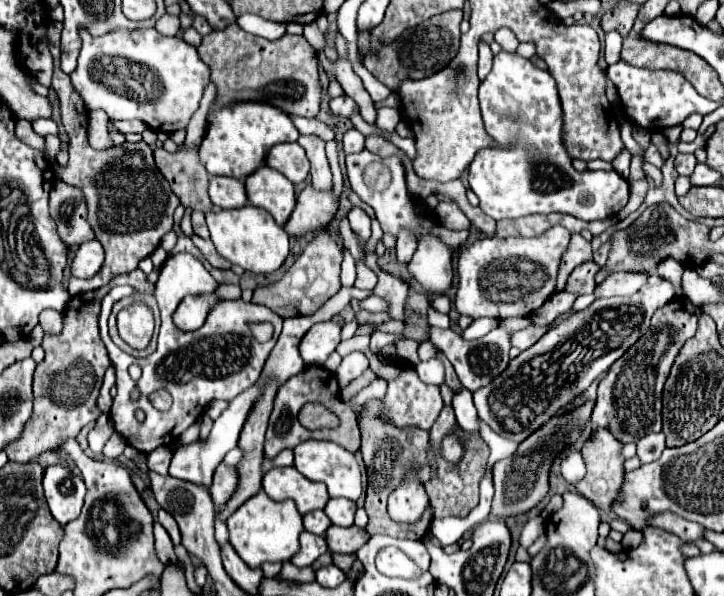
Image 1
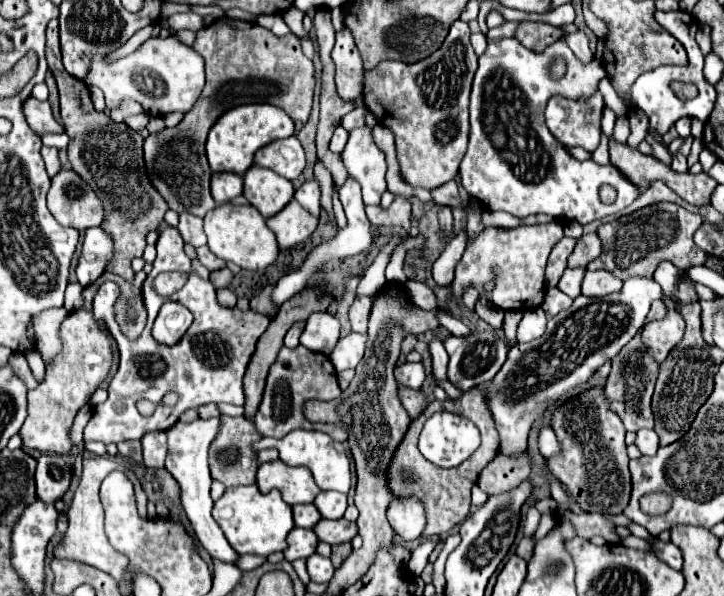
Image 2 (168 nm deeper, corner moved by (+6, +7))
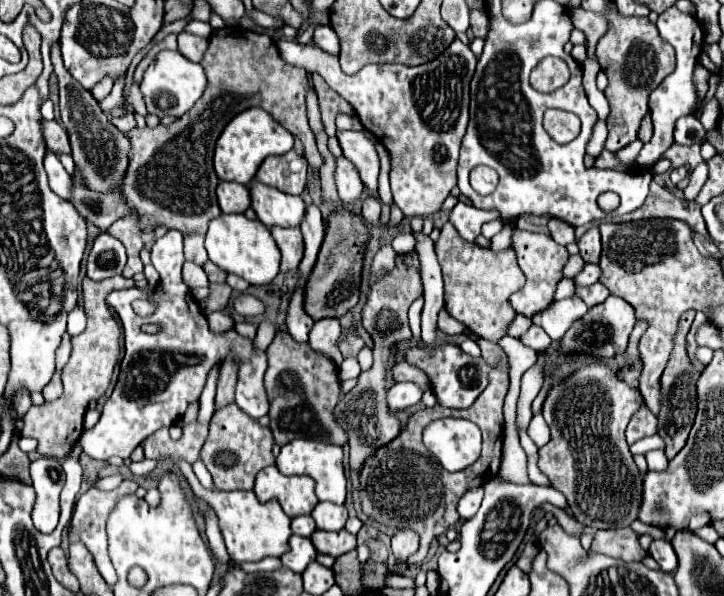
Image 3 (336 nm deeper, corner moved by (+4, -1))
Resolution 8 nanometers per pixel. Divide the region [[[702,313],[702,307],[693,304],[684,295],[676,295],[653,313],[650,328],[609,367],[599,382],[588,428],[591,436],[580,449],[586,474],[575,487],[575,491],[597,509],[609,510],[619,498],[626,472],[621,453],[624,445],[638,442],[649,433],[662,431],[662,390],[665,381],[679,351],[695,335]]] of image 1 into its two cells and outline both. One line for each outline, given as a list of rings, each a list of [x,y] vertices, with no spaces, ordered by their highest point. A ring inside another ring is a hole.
[[[676,295],[653,313],[650,328],[609,367],[599,382],[588,428],[591,434],[605,428],[626,446],[649,433],[662,431],[662,390],[665,381],[679,351],[695,335],[702,313],[702,307],[693,304],[684,295]]]
[[[600,428],[597,433],[591,434],[583,448],[580,449],[586,465],[586,474],[576,485],[575,491],[587,498],[599,510],[609,510],[611,504],[619,498],[626,472],[624,470],[625,460],[621,453],[622,448],[624,448],[623,443],[616,440],[613,433]]]

